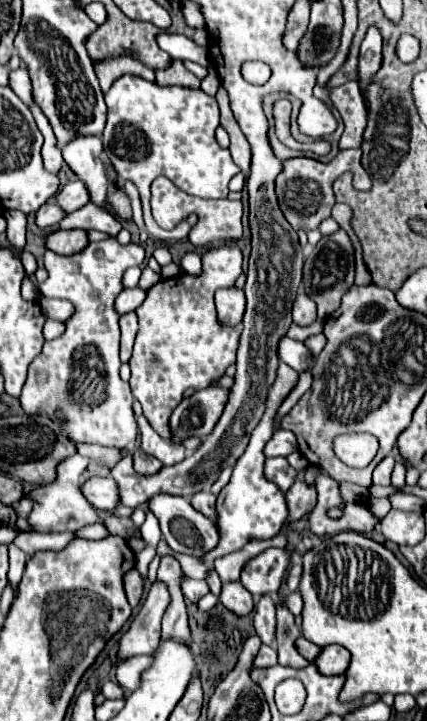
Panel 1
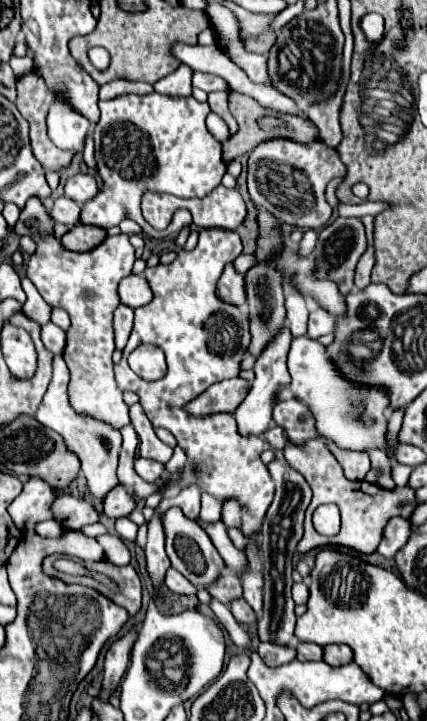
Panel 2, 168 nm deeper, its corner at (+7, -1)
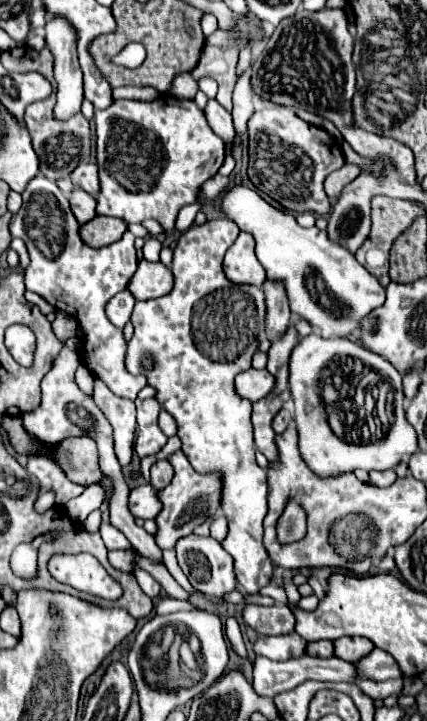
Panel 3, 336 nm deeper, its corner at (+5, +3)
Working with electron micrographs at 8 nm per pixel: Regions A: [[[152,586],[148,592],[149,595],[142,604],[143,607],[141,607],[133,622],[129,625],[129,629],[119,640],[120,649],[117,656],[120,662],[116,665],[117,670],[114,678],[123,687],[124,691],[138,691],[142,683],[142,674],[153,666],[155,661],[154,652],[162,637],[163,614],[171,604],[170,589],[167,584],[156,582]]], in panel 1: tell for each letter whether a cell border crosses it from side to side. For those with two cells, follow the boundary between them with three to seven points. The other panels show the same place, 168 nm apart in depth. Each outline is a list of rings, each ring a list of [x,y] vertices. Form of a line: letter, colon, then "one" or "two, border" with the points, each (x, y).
A: two, border (153, 654), (135, 654), (120, 661)

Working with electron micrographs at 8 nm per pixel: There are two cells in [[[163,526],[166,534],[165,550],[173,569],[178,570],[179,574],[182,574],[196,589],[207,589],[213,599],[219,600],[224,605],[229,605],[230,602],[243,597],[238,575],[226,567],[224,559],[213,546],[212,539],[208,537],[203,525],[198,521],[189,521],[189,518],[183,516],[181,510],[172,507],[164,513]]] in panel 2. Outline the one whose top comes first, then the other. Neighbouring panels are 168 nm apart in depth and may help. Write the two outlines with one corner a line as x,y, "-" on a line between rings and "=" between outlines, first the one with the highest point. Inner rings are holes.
172,507
164,513
163,526
166,534
165,550
171,567
178,570
179,574
182,574
196,589
205,590
215,585
226,569
226,564
213,546
212,539
208,537
203,525
198,521
189,521
189,518
183,516
181,510
=
228,567
223,570
219,581
208,587
207,591
213,596
213,599
219,600
224,605
229,605
230,602
243,597
243,589
238,575
231,572

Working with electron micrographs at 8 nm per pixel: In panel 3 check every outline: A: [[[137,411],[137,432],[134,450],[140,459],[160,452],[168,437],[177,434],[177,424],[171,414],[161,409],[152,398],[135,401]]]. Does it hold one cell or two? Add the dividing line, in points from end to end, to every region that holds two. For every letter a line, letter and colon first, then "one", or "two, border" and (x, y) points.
A: two, border (161, 409), (157, 417), (157, 426), (167, 437)

